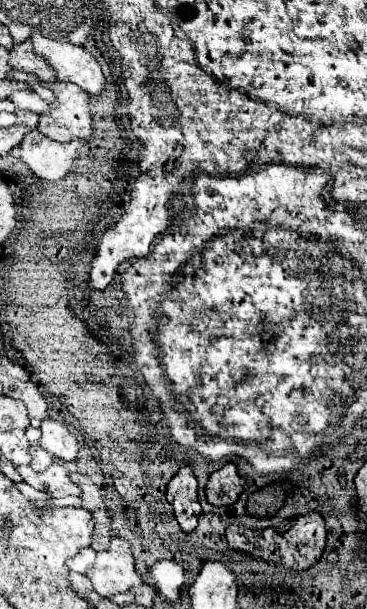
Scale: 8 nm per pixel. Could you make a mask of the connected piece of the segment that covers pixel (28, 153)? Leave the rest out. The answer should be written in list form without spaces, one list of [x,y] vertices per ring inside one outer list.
[[[33,130],[19,144],[17,156],[39,178],[57,182],[57,180],[61,180],[69,174],[69,170],[73,166],[73,160],[87,146],[89,146],[87,140],[53,142],[53,138],[45,138],[45,134]]]

